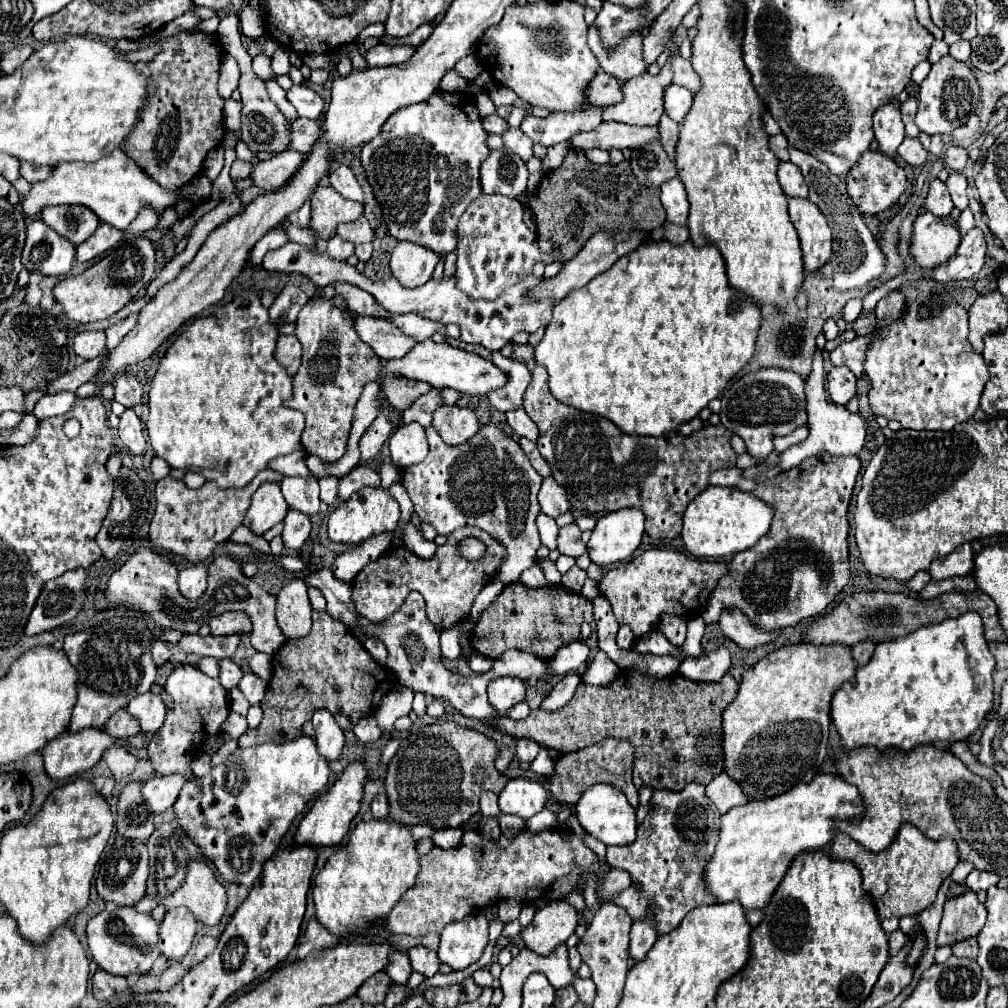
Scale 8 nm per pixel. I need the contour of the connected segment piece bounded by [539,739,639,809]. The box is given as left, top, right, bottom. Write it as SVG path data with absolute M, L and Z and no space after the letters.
M617 739L601 741L589 749L559 757L555 761L553 773L549 777L539 777L539 781L547 785L547 789L559 803L567 803L567 805L575 805L581 799L581 793L585 793L585 789L593 787L595 783L609 783L615 789L623 791L629 805L637 809L639 799L637 799L637 789L631 783L631 761L633 761L633 747L627 741L617 741Z

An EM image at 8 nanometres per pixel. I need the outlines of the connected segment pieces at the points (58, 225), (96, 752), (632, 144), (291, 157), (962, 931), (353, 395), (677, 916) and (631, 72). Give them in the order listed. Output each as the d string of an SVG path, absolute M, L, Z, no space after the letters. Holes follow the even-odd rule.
M83 205L43 207L41 219L75 245L85 241L99 227L97 215Z
M85 729L77 735L63 733L41 751L45 771L53 781L69 779L91 769L111 745L113 739L101 729Z
M601 123L589 133L579 133L571 137L575 149L641 149L647 143L659 141L659 127L631 127L623 123Z
M287 149L279 155L273 155L269 161L255 163L249 179L253 181L255 187L259 187L263 191L273 191L273 189L285 185L287 177L291 177L297 171L297 165L301 165L303 159L305 159L305 155L293 153L291 149Z
M965 893L945 901L937 945L953 945L961 939L979 935L985 925L987 909L977 901L975 893Z
M319 293L311 297L311 303L299 313L295 335L303 345L303 363L293 377L293 397L289 399L289 407L305 415L305 453L325 461L337 461L347 451L357 399L361 397L365 383L377 379L381 361L373 349L357 337L353 317L343 315L341 309L335 309L333 303L319 297Z
M689 783L683 791L653 791L651 803L649 803L649 815L645 817L645 821L639 823L637 827L637 839L631 845L625 847L607 847L607 863L611 867L619 867L623 871L627 871L631 875L631 887L625 889L625 893L621 893L621 897L617 897L617 905L621 905L623 909L629 911L629 915L633 919L641 917L641 913L645 913L645 909L649 909L649 903L655 903L655 913L657 913L657 931L669 933L673 931L681 919L685 917L687 911L699 907L699 905L711 905L715 903L713 897L709 897L705 893L705 889L701 889L701 865L705 865L705 861L713 855L715 843L717 843L717 825L719 825L719 817L721 813L717 813L717 807L709 801L709 797L705 795L705 787L697 785L697 783ZM635 885L643 885L643 891L637 891Z
M589 25L587 43L593 55L597 57L601 69L617 77L619 81L629 81L647 71L643 59L643 37L639 33L629 33L621 37L621 41L617 41L611 49L607 49L603 45L601 31L595 25Z

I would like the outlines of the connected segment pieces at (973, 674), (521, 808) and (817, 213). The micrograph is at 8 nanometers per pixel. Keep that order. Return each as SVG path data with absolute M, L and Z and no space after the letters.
M965 613L965 617L955 617L953 621L941 621L937 625L925 625L909 637L877 645L865 669L857 669L855 681L843 683L835 691L831 701L831 719L845 749L873 745L877 749L897 747L909 751L917 745L933 743L947 747L957 741L967 741L991 711L993 671L995 659L989 653L983 635L983 621L977 617L977 613Z
M511 779L499 793L499 807L503 813L517 815L521 819L531 819L545 809L547 791L535 779Z
M789 197L789 215L797 229L805 271L823 267L831 257L831 229L817 205L801 197Z

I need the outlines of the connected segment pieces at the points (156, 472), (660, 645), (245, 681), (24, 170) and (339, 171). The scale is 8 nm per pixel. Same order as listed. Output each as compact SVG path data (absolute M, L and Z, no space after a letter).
M155 457L153 461L151 461L151 473L153 473L153 479L155 481L159 481L161 477L167 477L169 475L169 465L165 465L165 461L161 461L159 457Z
M651 631L649 635L641 637L635 641L633 645L635 651L639 653L653 653L653 655L671 655L671 657L677 657L677 659L685 659L685 653L681 647L675 647L671 645L665 635L661 631Z
M247 671L239 683L239 689L243 691L243 695L247 697L247 701L251 705L259 705L265 697L267 691L267 681L263 681L261 677L257 677L253 671Z
M21 163L21 175L33 185L33 183L41 183L41 181L45 181L45 179L49 179L51 177L51 167L35 167L35 165L25 165L25 163Z
M337 165L337 169L333 169L333 173L329 175L329 183L335 191L339 191L341 195L349 195L349 199L363 203L363 191L353 175L353 171L347 165Z

